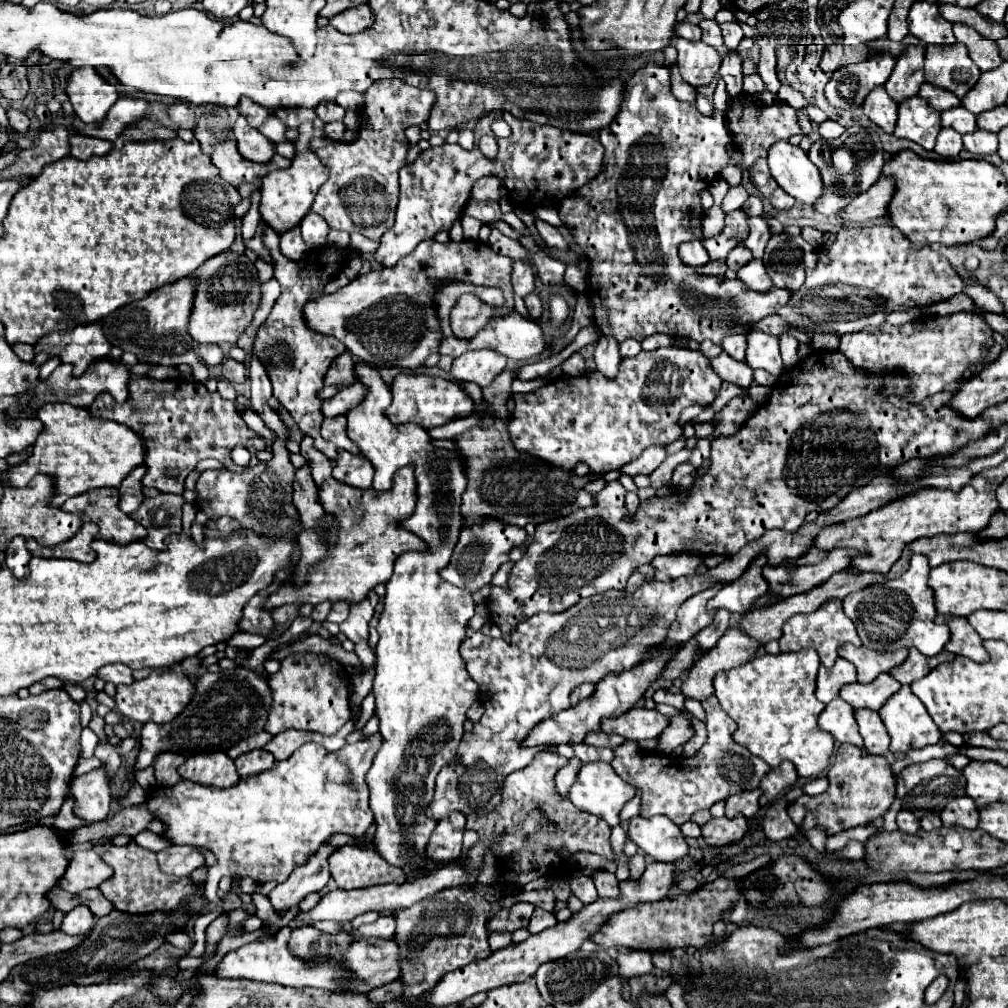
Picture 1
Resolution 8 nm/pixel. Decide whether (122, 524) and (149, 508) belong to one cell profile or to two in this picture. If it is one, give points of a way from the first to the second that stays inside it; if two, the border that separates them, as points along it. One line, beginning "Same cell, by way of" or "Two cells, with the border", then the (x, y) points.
Two cells, with the border (130, 516), (134, 521), (136, 521), (137, 524), (140, 524), (142, 525), (142, 527), (144, 527), (146, 534), (145, 539), (143, 541)

